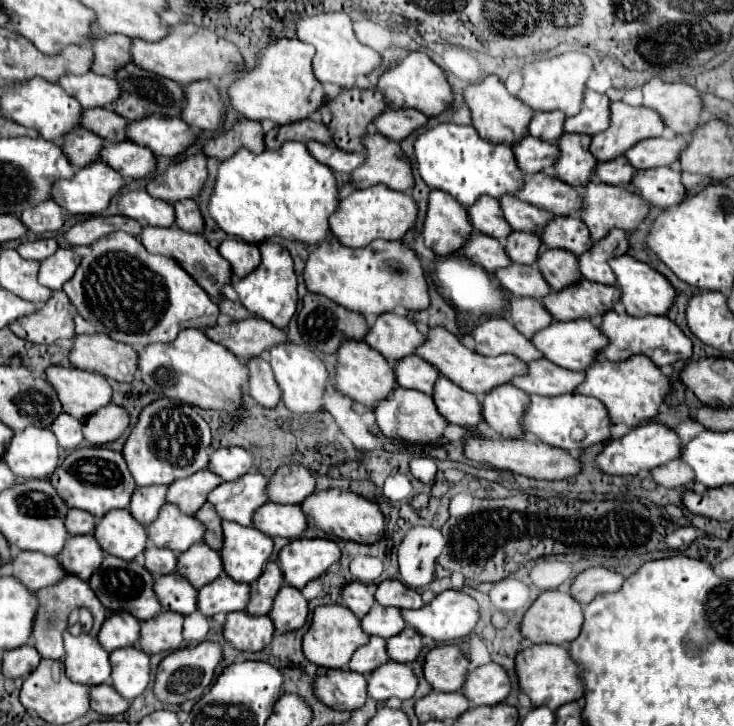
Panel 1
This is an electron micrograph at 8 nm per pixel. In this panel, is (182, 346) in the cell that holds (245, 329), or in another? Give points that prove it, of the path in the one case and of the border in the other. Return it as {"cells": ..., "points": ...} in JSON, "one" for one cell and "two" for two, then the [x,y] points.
{"cells":"two","points":[[205,331],[208,338],[225,346],[243,361],[247,361]]}

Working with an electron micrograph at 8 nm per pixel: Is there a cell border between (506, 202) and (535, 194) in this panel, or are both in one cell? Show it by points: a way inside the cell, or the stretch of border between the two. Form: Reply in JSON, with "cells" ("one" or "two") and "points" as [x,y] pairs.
{"cells":"two","points":[[515,196],[518,200],[523,200],[538,208],[549,210],[557,217]]}

